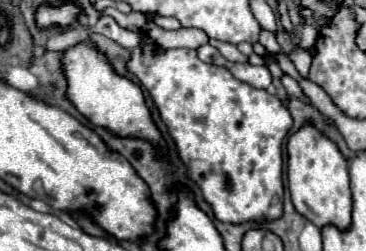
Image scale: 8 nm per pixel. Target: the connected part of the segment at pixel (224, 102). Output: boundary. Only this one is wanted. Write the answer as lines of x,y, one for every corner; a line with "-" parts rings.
141,43
137,49
133,49
131,57
127,61
127,71
131,71
141,81
141,85
149,91
149,95
151,95
151,99
161,115
161,121
165,123
171,139
177,145
177,155
183,161
189,179
199,187
205,203
211,205
215,219
219,219
221,223
247,223
247,221
261,223
261,221
275,221
283,215
283,177
281,177
283,175
283,153
281,153
281,145
283,145
283,139
287,137
289,129
293,127
293,119
291,119
289,109
273,93
263,91
263,89
255,89
243,81
237,81
231,75
231,71
225,67
203,63
197,57
197,51
193,51
193,49
161,49
161,47
155,47
155,43

